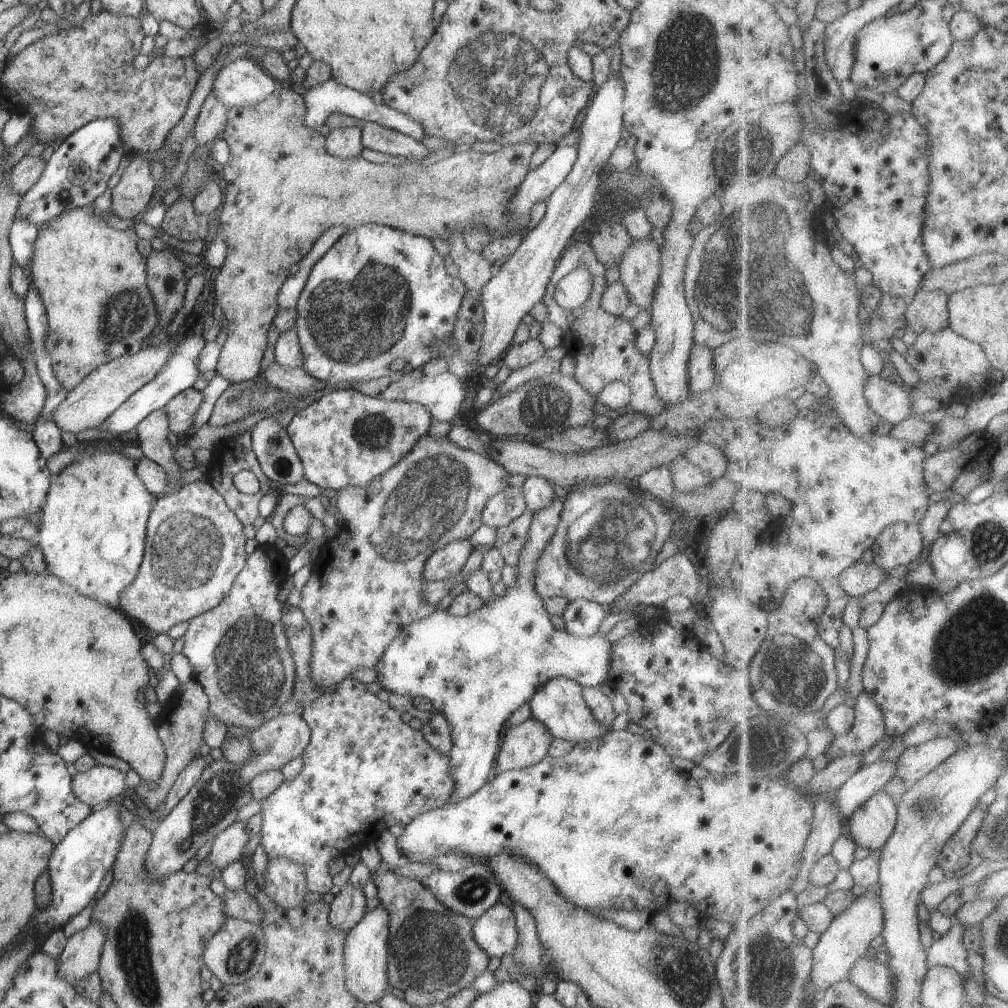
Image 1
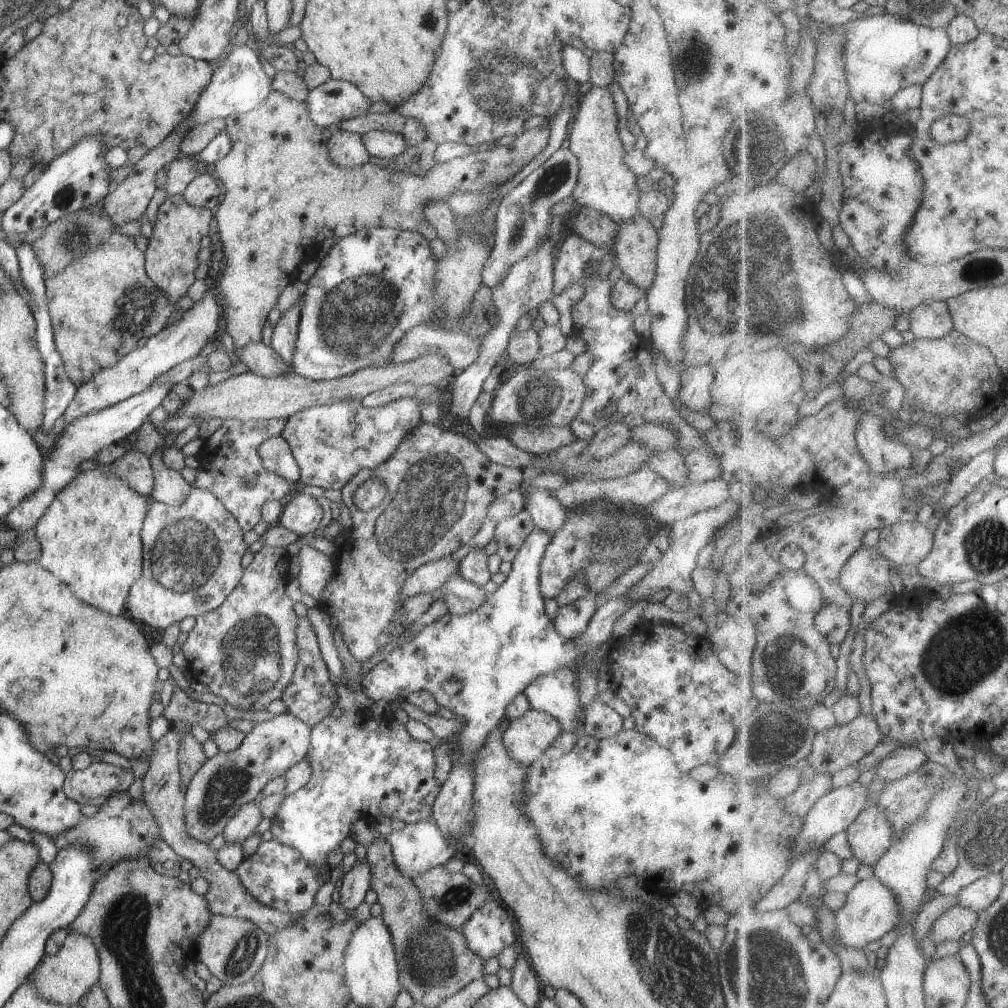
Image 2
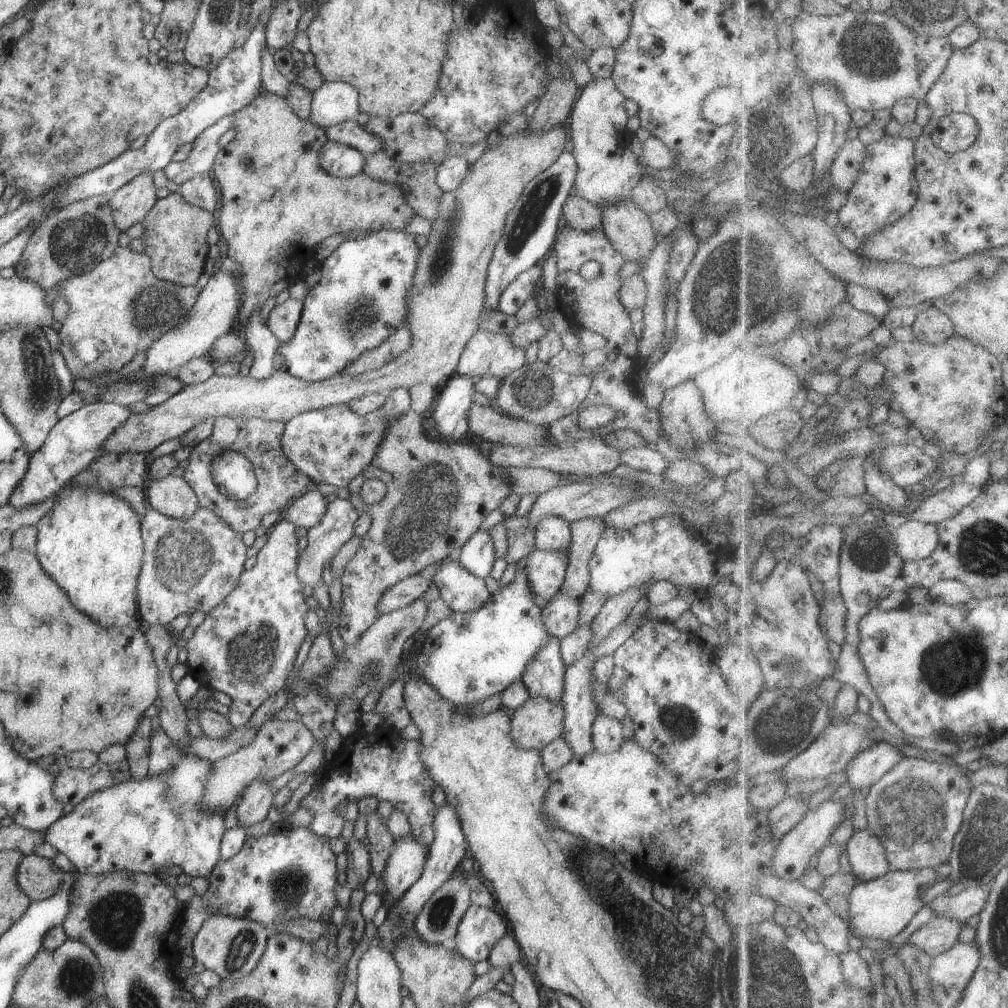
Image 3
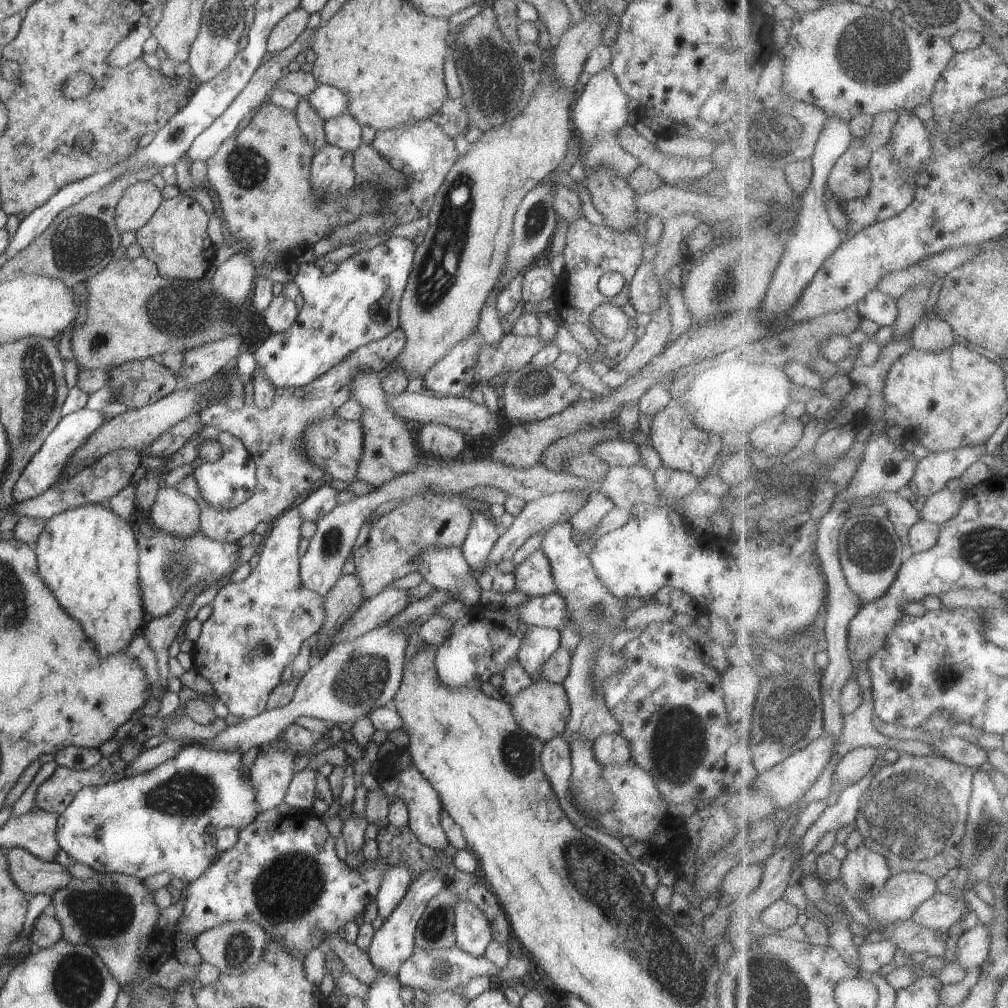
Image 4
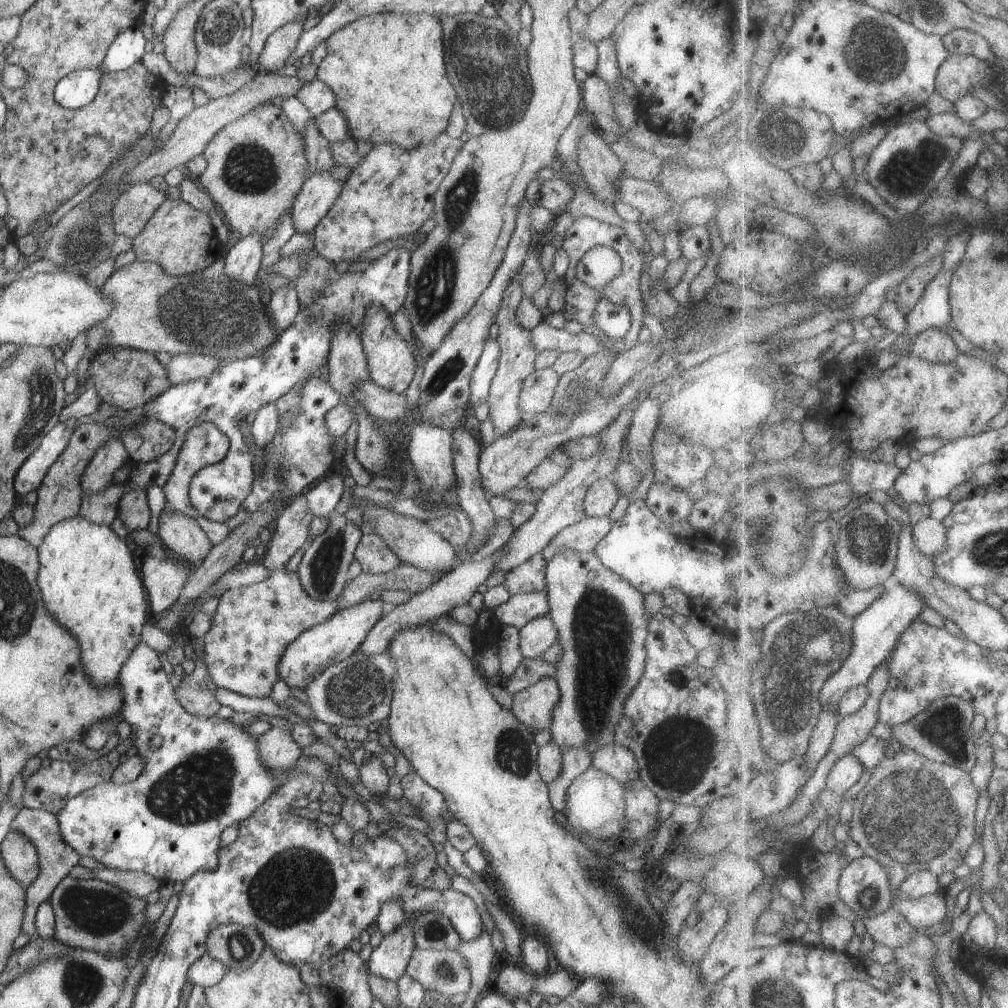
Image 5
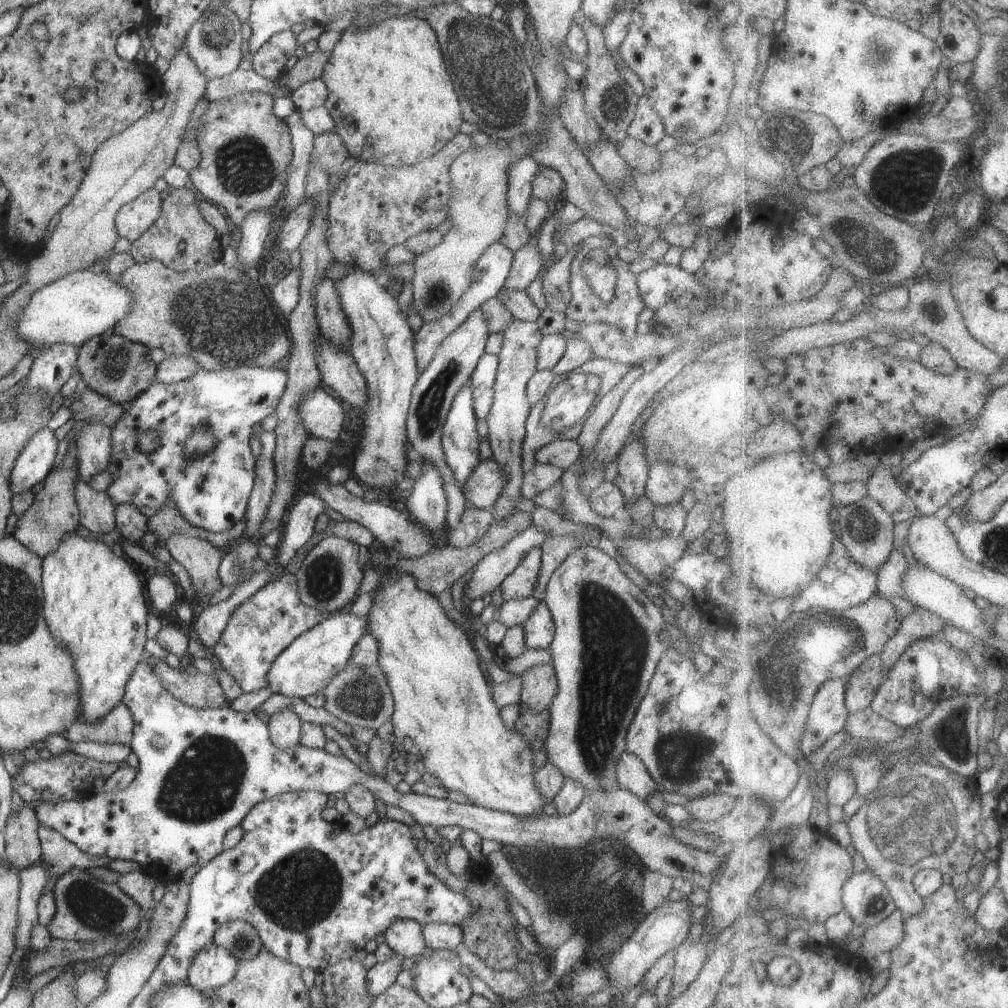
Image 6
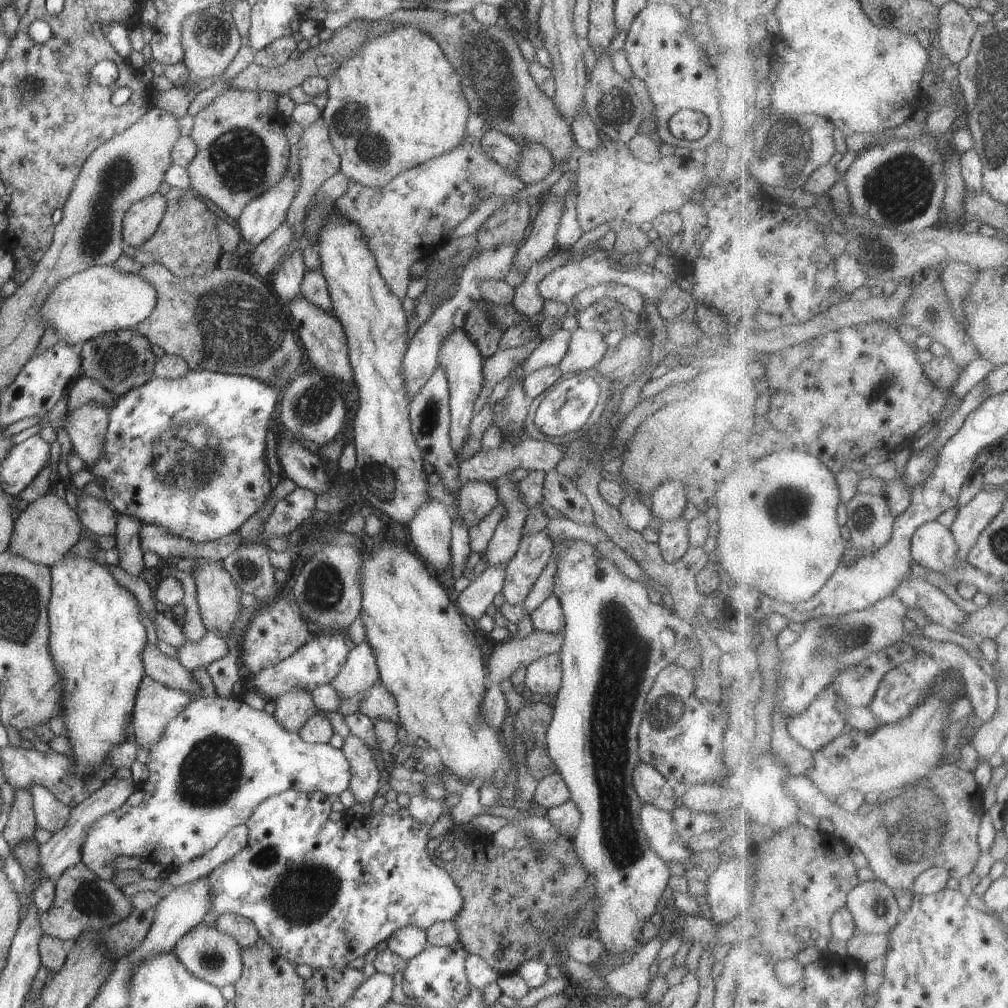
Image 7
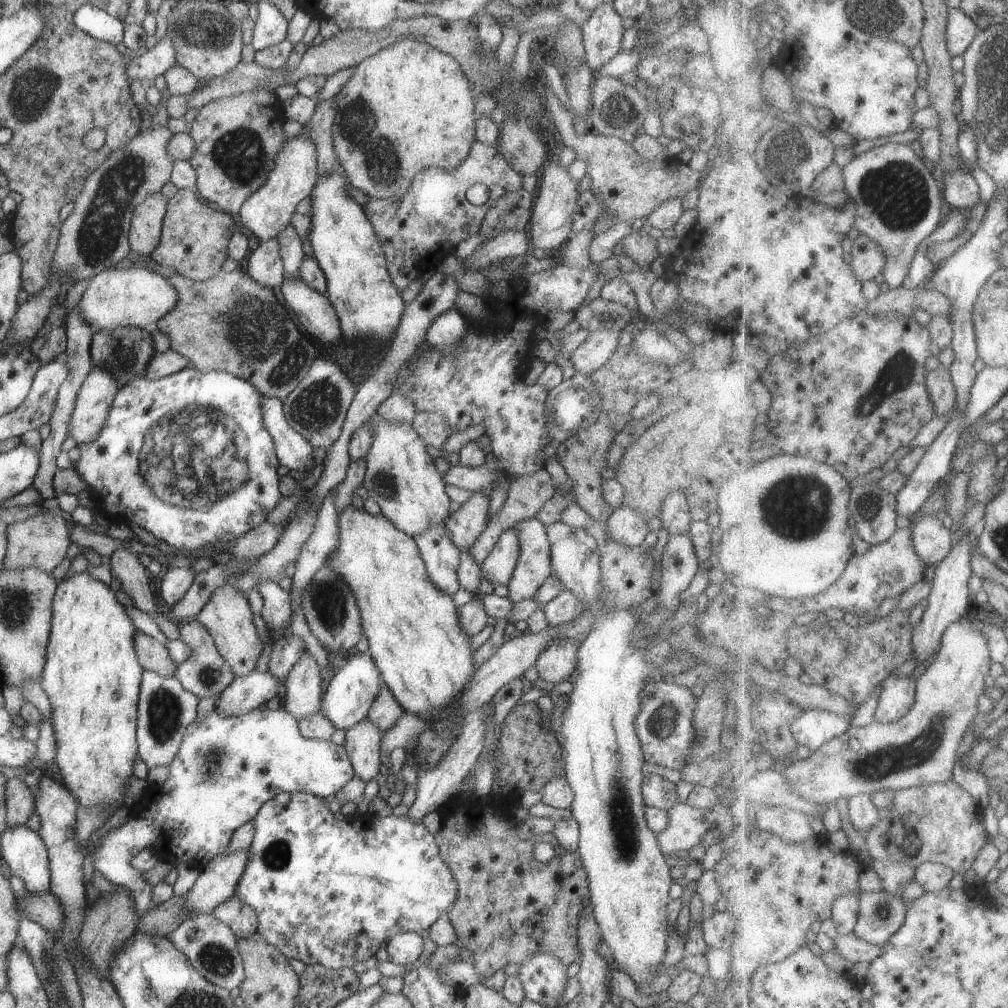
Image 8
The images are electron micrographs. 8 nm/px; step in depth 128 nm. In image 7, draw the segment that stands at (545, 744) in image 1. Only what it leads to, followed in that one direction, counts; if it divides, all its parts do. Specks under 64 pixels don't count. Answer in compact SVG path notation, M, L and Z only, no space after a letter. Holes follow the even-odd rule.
M552 653L537 658L527 666L524 683L533 693L552 695L560 690L563 677L561 658Z

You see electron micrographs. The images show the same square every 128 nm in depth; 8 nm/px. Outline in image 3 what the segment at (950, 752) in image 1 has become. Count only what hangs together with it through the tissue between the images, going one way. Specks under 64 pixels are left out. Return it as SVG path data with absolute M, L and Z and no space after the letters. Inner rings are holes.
M886 741L876 743L851 762L846 773L853 789L872 788L903 761L905 756L902 750L892 745Z

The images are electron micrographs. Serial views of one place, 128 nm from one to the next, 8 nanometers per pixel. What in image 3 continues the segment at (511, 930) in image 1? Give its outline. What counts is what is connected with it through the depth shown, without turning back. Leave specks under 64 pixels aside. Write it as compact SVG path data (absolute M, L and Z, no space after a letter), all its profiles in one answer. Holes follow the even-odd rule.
M470 905L459 922L455 950L474 964L486 961L507 927L506 918L494 909Z

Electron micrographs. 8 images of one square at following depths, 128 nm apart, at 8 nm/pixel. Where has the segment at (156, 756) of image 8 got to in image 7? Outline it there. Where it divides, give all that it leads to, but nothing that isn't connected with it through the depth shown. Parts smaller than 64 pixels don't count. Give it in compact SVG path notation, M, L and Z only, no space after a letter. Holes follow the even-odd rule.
M145 676L139 684L131 718L131 728L135 742L141 749L148 752L149 748L163 737L167 724L176 719L179 713L197 698L198 696L193 697L186 691L170 688L153 678Z

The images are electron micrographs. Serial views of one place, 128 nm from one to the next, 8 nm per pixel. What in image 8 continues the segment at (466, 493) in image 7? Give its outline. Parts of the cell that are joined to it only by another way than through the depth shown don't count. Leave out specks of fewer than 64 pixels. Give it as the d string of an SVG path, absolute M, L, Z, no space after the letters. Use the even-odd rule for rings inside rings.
M478 491L445 520L446 532L461 552L468 551L482 534L488 522L489 503L490 497Z

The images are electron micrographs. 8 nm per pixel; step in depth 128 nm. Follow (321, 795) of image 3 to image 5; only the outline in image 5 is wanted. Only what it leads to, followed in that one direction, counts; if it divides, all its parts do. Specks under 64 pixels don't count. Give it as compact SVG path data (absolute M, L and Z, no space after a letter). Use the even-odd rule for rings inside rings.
M409 773L401 778L404 796L409 798L413 807L419 812L418 818L428 822L432 832L427 834L429 841L434 843L444 842L446 838L446 823L441 819L441 814L447 808L444 795L431 787L418 773Z

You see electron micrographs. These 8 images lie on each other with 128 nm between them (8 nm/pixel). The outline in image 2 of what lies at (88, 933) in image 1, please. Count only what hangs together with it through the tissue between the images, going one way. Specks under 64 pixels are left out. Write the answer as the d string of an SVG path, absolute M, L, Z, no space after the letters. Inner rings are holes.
M68 933L56 954L46 955L33 970L33 985L43 999L61 1005L79 1005L79 1000L98 984L99 956L93 940L80 933Z

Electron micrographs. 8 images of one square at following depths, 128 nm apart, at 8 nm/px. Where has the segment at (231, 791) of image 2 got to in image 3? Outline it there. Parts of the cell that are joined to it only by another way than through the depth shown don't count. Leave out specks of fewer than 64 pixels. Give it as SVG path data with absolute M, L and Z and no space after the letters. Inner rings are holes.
M270 719L261 724L249 745L240 747L234 754L213 761L213 770L207 778L202 804L209 811L226 814L244 786L254 779L273 780L287 770L293 769L316 744L312 731L297 721Z

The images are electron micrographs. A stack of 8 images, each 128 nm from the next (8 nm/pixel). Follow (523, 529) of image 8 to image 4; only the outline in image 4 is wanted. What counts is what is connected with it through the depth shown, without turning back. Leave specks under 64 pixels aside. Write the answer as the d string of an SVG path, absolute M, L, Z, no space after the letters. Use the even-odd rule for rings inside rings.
M542 550L518 565L513 575L514 588L528 597L546 596L555 591L551 564Z

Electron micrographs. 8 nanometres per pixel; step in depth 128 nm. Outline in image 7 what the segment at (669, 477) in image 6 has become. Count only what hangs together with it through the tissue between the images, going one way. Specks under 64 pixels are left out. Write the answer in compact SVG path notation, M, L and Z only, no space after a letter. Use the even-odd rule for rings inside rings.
M682 482L662 483L655 491L654 496L648 500L653 516L658 521L676 522L683 517L686 508L686 494Z

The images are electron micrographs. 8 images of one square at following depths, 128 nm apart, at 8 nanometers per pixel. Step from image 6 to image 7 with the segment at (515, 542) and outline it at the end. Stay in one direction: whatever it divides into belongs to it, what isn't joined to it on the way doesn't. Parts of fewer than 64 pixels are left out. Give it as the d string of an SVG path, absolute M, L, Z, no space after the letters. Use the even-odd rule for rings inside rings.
M506 565L487 567L468 588L463 590L455 600L461 614L466 614L472 620L479 620L492 606L494 596L503 589L506 578Z

